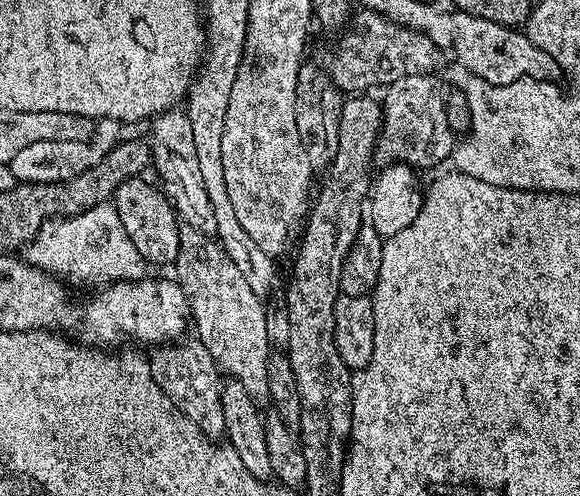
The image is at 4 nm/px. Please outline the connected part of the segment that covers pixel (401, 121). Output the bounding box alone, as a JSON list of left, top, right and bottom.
[376,75,456,171]

